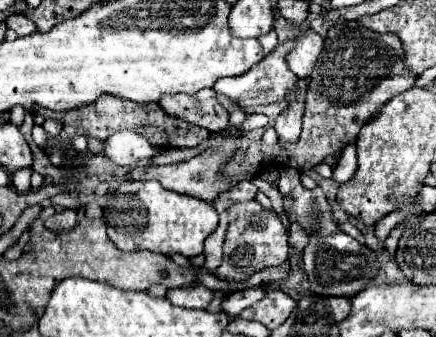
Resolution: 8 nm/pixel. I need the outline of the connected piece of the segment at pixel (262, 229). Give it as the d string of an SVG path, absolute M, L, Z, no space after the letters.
M241 202L229 208L229 230L223 244L223 260L221 266L215 268L215 276L225 280L231 286L241 286L255 272L267 266L281 266L289 256L287 230L277 216L267 214L259 202Z

